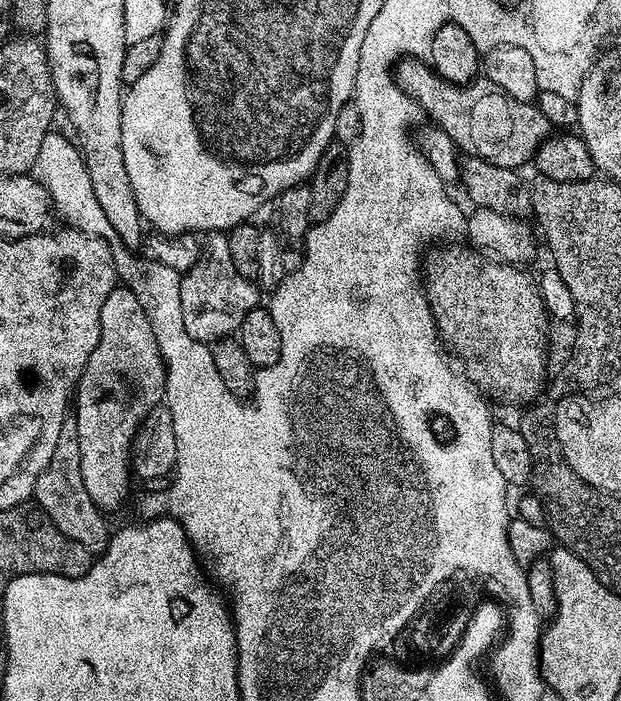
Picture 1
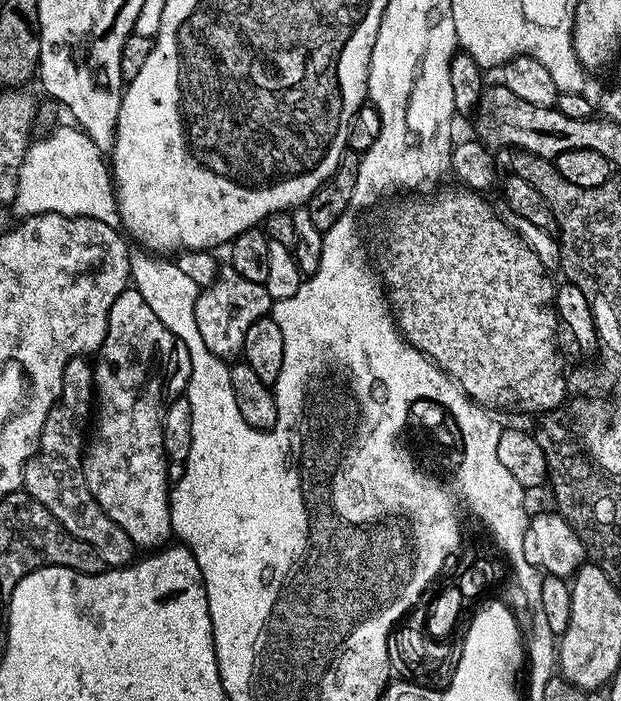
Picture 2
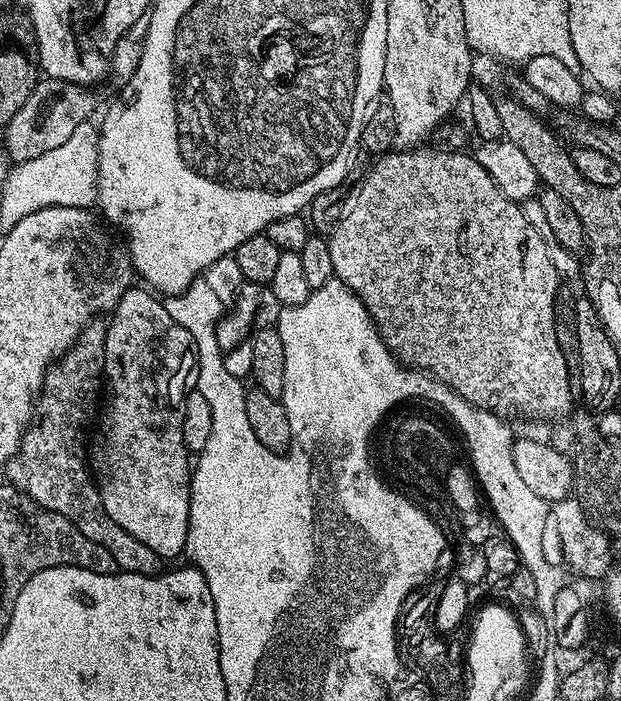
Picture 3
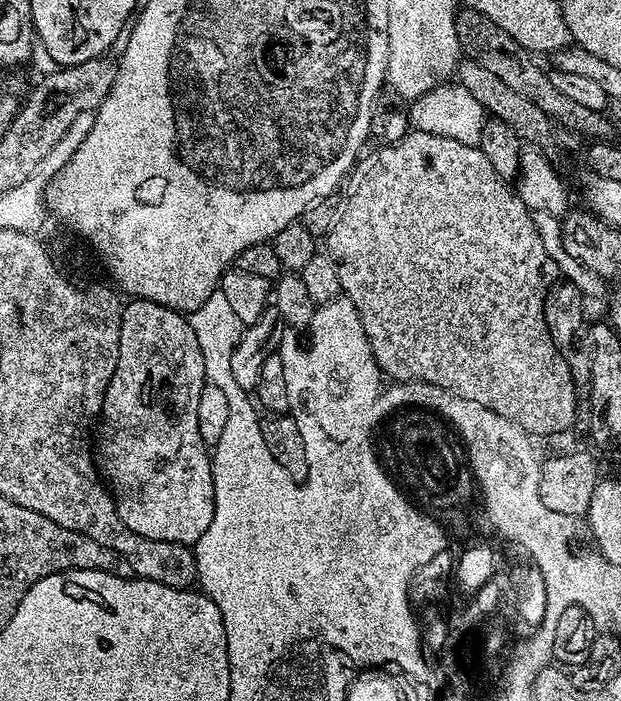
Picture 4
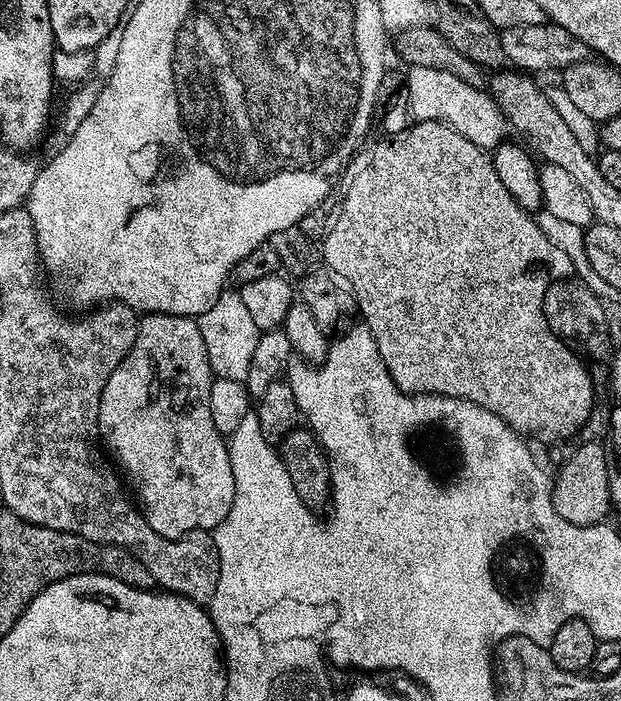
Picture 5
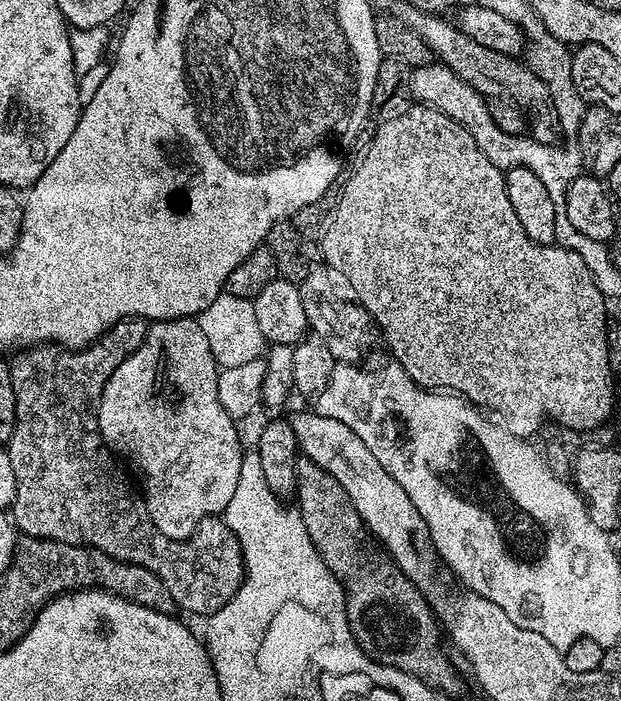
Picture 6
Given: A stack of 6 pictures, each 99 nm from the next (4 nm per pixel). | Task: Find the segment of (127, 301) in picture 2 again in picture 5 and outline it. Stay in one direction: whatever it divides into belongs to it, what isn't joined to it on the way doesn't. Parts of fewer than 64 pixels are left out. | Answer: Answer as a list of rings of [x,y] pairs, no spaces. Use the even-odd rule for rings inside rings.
[[[154,312],[141,319],[138,334],[134,338],[134,346],[130,346],[126,358],[122,358],[122,362],[116,367],[114,374],[110,374],[100,395],[98,422],[96,423],[99,439],[102,441],[107,455],[121,469],[124,467],[128,471],[128,480],[136,487],[137,497],[135,496],[135,499],[138,501],[139,511],[146,518],[146,522],[159,536],[164,536],[168,540],[179,541],[181,538],[199,533],[201,530],[215,530],[226,518],[226,514],[230,514],[230,506],[234,502],[234,470],[230,466],[228,446],[225,437],[214,426],[214,418],[210,418],[210,390],[213,379],[210,358],[206,354],[206,342],[202,342],[202,330],[199,323],[190,316],[171,316]]]

